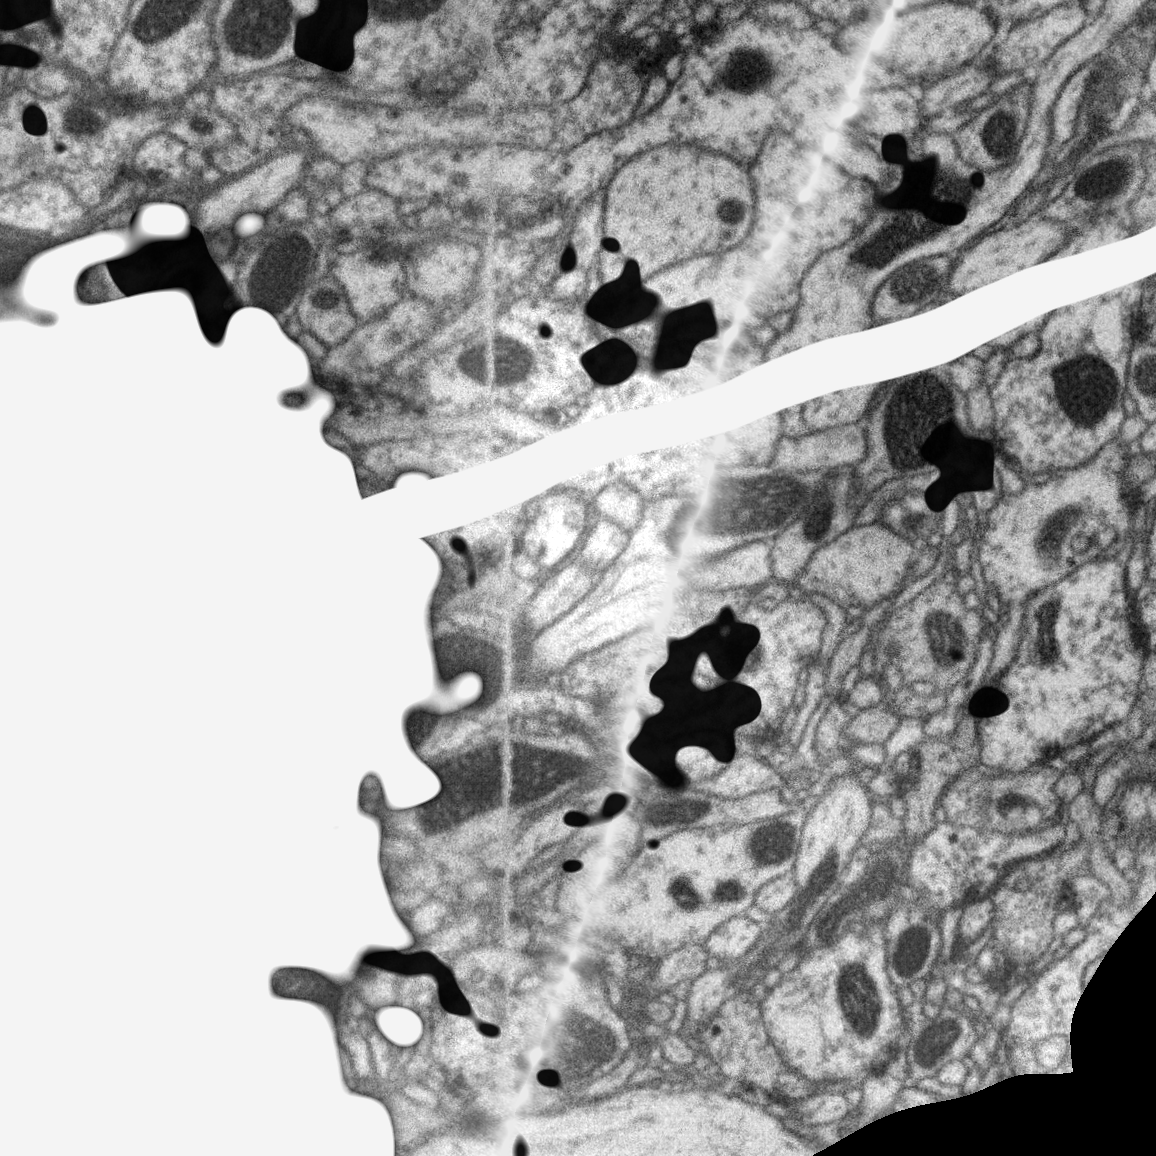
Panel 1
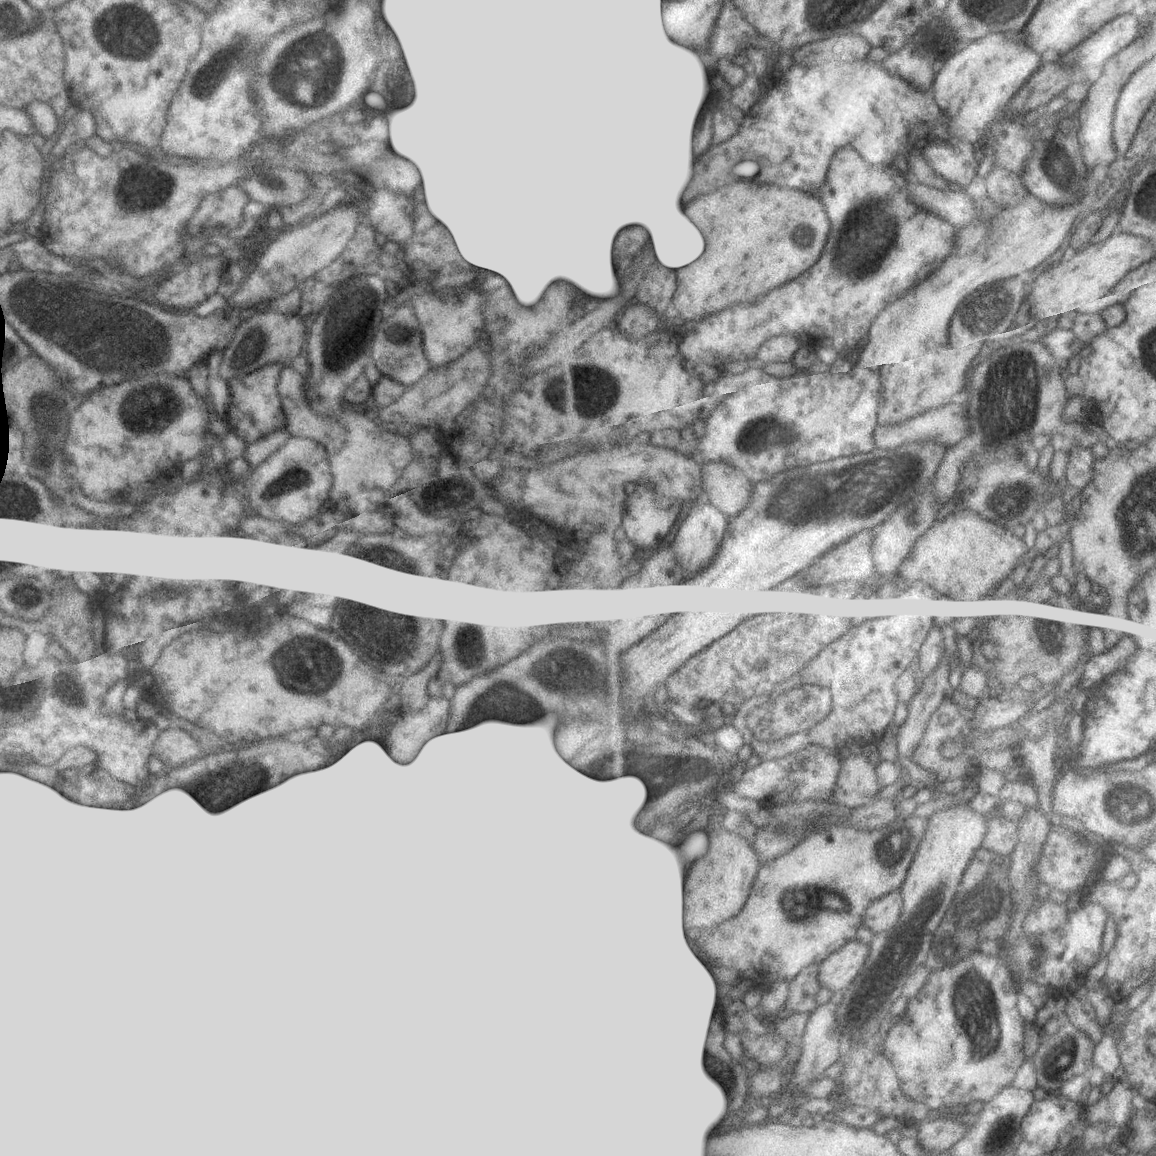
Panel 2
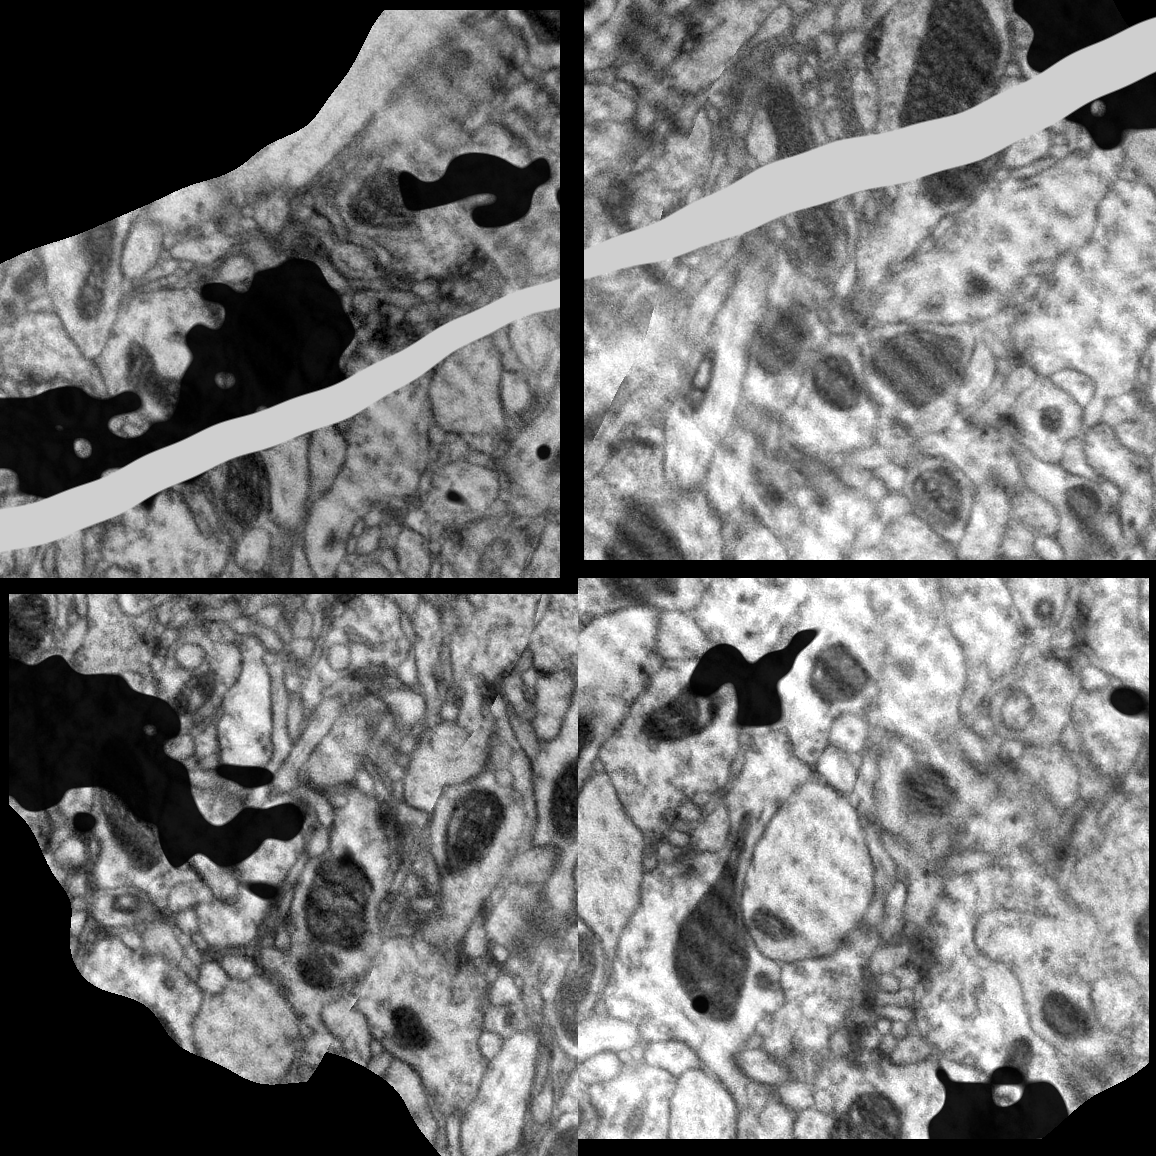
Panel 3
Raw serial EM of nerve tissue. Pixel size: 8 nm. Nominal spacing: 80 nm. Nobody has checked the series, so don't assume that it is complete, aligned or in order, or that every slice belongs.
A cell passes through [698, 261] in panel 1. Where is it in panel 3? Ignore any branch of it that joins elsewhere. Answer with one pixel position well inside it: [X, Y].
[685, 969]

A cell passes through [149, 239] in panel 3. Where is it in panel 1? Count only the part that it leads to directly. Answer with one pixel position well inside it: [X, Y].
[825, 1108]

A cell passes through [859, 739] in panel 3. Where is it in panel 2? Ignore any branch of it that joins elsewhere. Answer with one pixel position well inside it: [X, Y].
[638, 322]

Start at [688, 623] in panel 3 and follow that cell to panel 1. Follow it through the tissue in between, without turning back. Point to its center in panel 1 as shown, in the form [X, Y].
[624, 504]

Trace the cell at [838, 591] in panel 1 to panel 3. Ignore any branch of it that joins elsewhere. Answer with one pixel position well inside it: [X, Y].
[439, 775]

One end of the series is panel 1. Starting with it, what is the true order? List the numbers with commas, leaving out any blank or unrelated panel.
1, 2, 3

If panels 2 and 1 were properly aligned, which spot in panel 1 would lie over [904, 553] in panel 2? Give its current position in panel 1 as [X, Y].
[807, 565]

